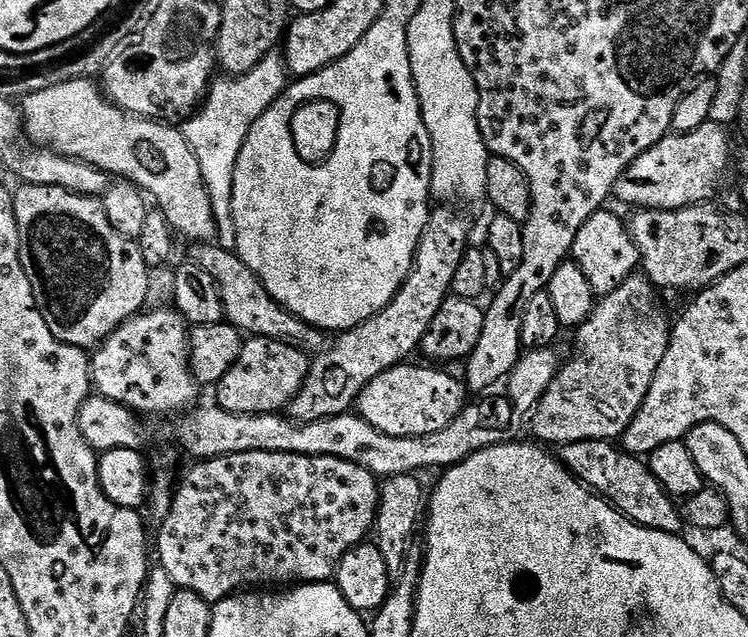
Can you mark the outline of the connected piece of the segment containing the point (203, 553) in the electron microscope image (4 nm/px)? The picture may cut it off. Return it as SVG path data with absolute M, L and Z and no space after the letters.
M239 452L238 454L230 454L229 456L219 456L213 460L202 460L193 463L193 468L189 470L184 476L184 481L179 481L178 487L175 489L172 497L172 505L170 506L170 514L166 514L164 520L159 521L158 528L160 533L155 533L154 536L154 552L160 555L158 560L159 567L164 568L169 574L177 589L185 588L194 594L201 596L203 600L208 601L209 604L217 604L219 600L225 600L228 596L237 595L241 590L251 589L253 586L299 586L301 584L323 584L331 581L336 575L336 567L342 562L344 555L356 548L358 545L365 543L369 539L370 533L376 526L376 511L380 505L380 484L378 477L370 474L370 470L366 470L362 466L354 466L354 462L346 462L342 458L334 458L333 456L307 456L306 454L270 454L269 452Z

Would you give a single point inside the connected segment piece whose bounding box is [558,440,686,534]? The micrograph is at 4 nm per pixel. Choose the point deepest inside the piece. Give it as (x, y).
(625, 481)

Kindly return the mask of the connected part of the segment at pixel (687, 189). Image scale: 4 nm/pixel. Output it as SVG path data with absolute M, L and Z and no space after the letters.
M709 122L698 126L698 130L662 137L625 170L622 178L618 178L615 199L633 204L631 207L636 210L660 208L664 212L711 201L728 176L732 154L728 132L725 125Z

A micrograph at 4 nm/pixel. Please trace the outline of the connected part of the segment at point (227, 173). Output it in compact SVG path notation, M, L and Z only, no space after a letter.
M273 54L262 58L262 62L258 62L258 66L254 66L254 70L246 74L220 81L217 79L211 85L202 107L187 121L188 125L183 125L184 137L190 150L194 150L194 158L198 158L198 170L202 170L202 182L206 182L206 190L210 194L210 206L214 210L216 231L221 245L232 246L236 243L232 221L234 166L238 162L242 142L246 142L250 126L254 126L258 118L262 118L268 107L283 94L286 87L284 76L286 77L284 57Z

